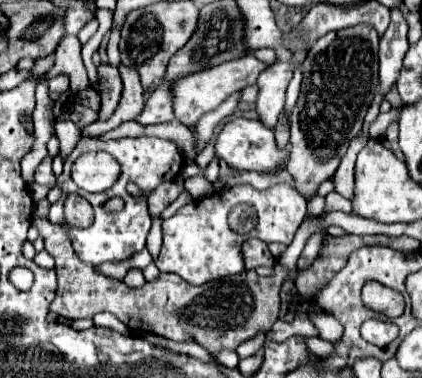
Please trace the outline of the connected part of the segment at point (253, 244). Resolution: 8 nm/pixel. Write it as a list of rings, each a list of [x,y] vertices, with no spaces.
[[[258,238],[246,240],[242,246],[242,254],[244,254],[246,270],[254,270],[258,266],[274,266],[274,264],[266,264],[266,242]]]

